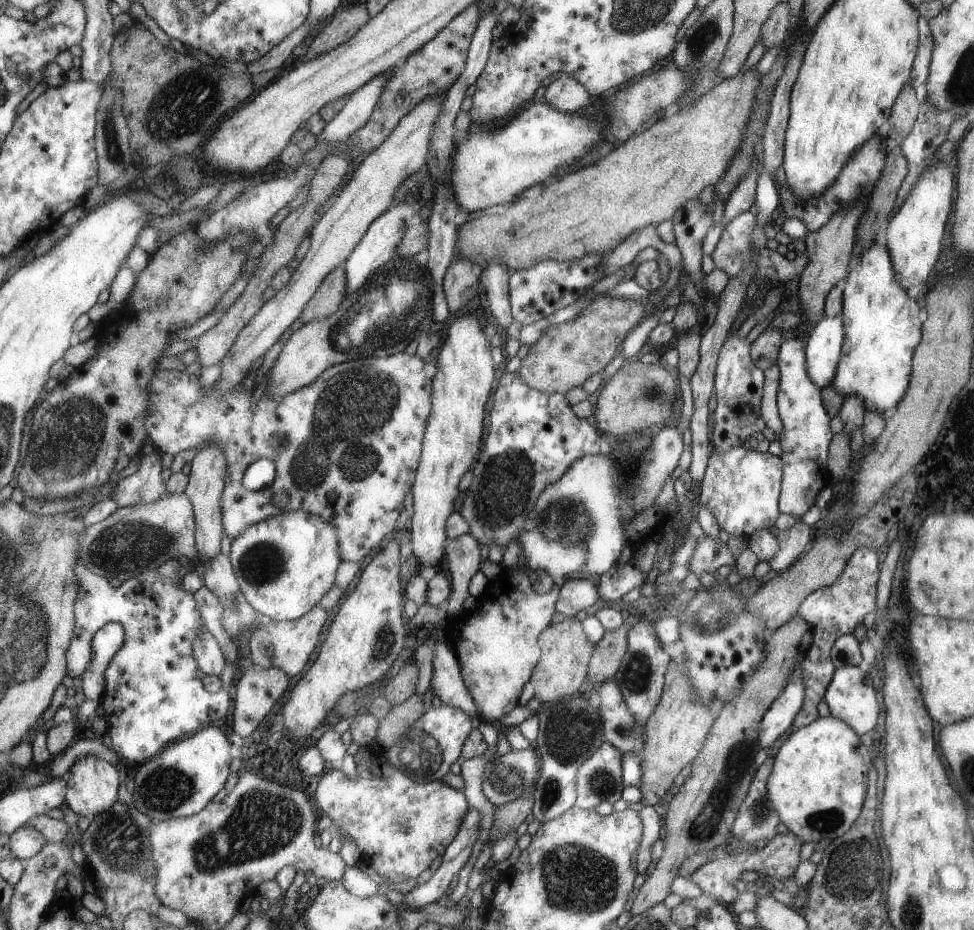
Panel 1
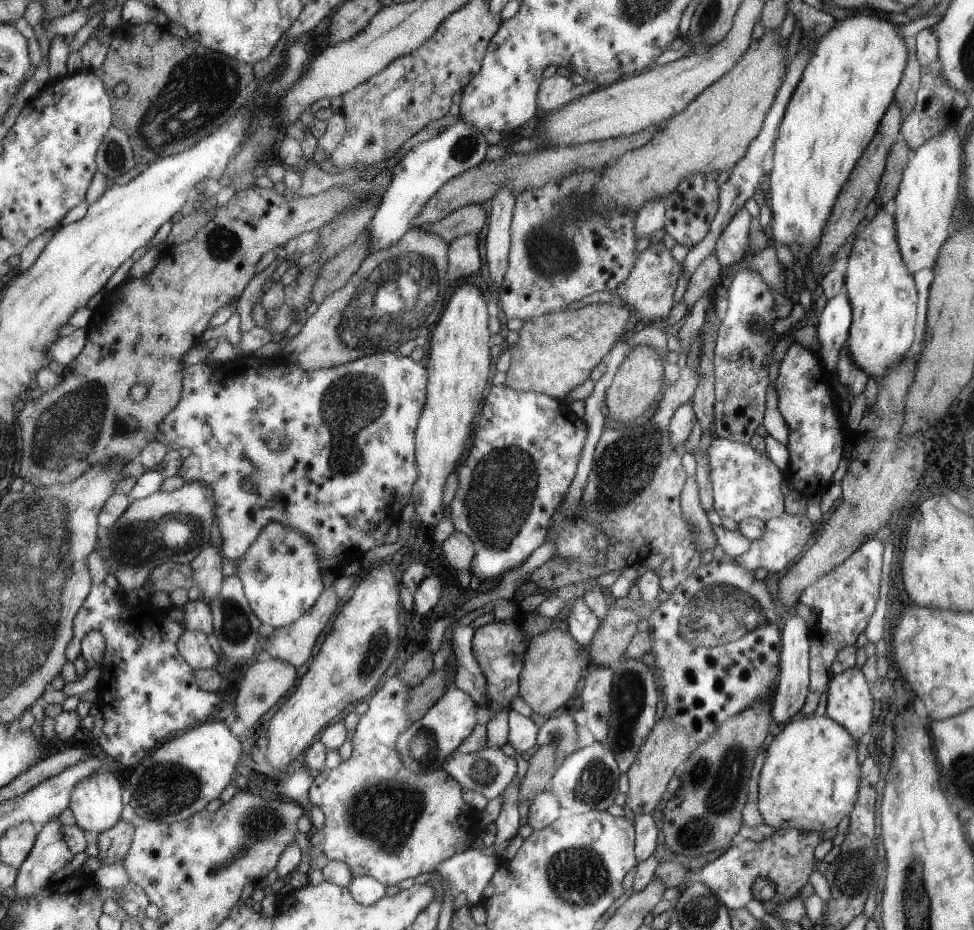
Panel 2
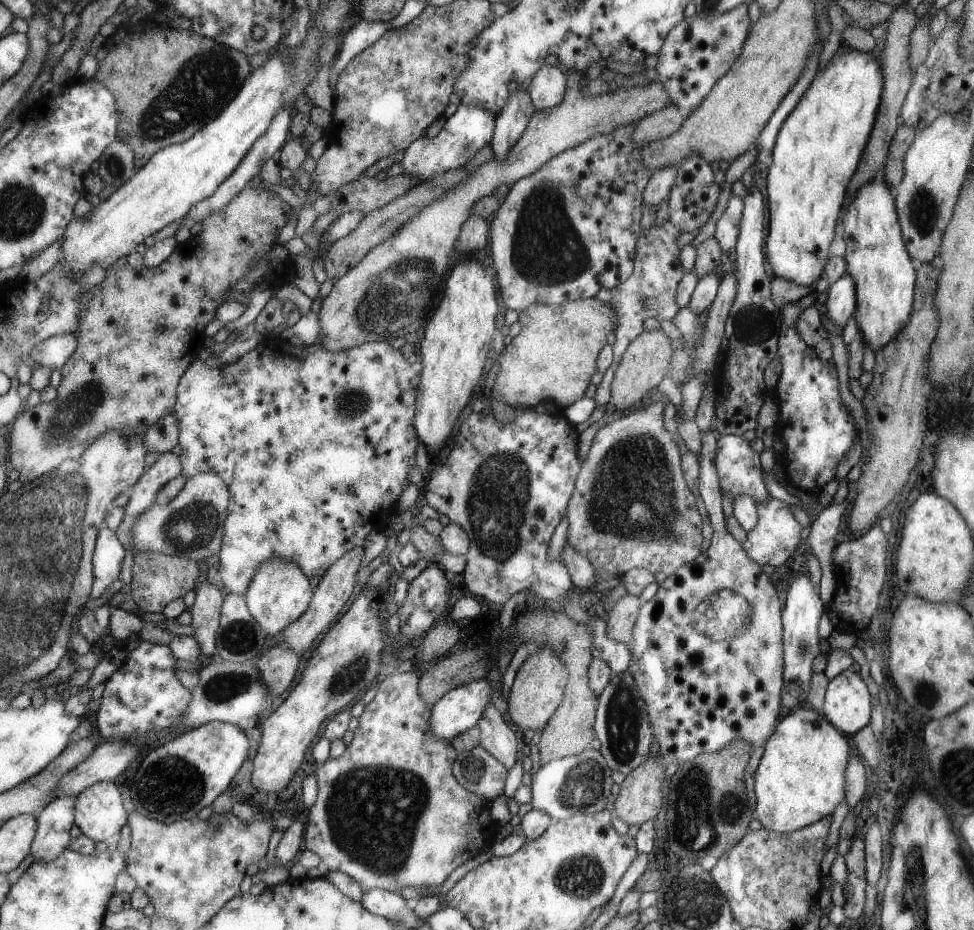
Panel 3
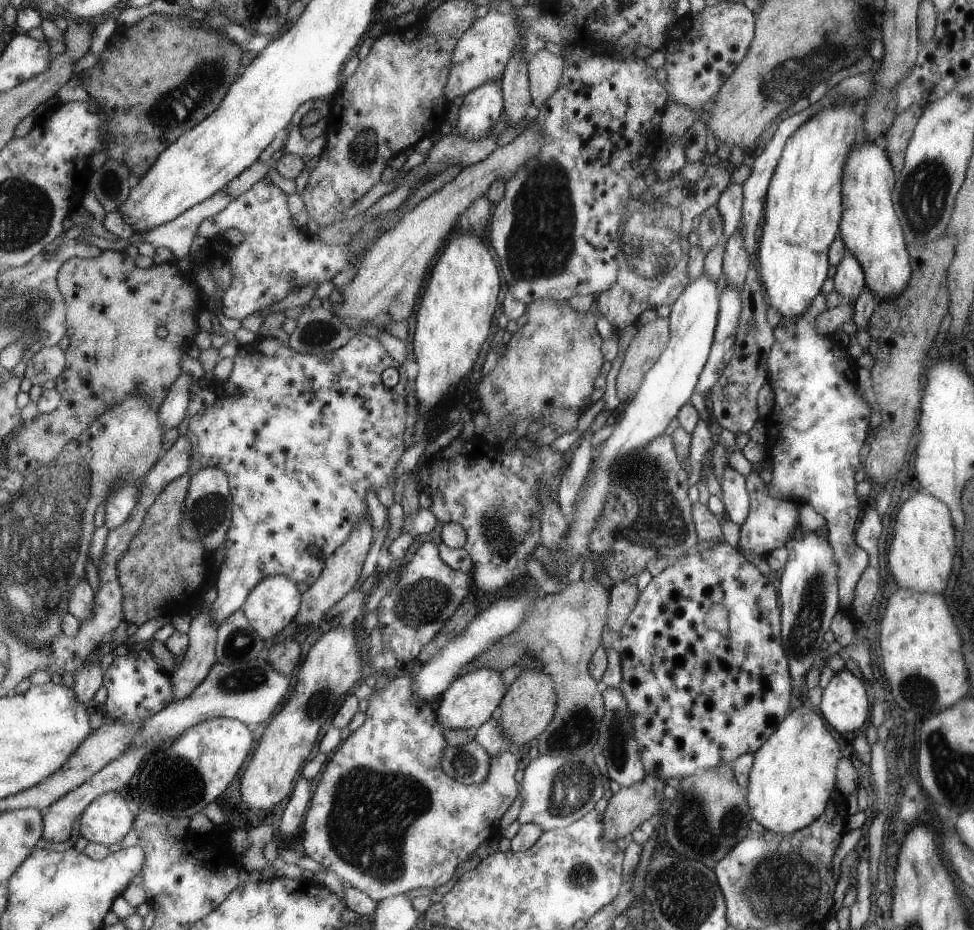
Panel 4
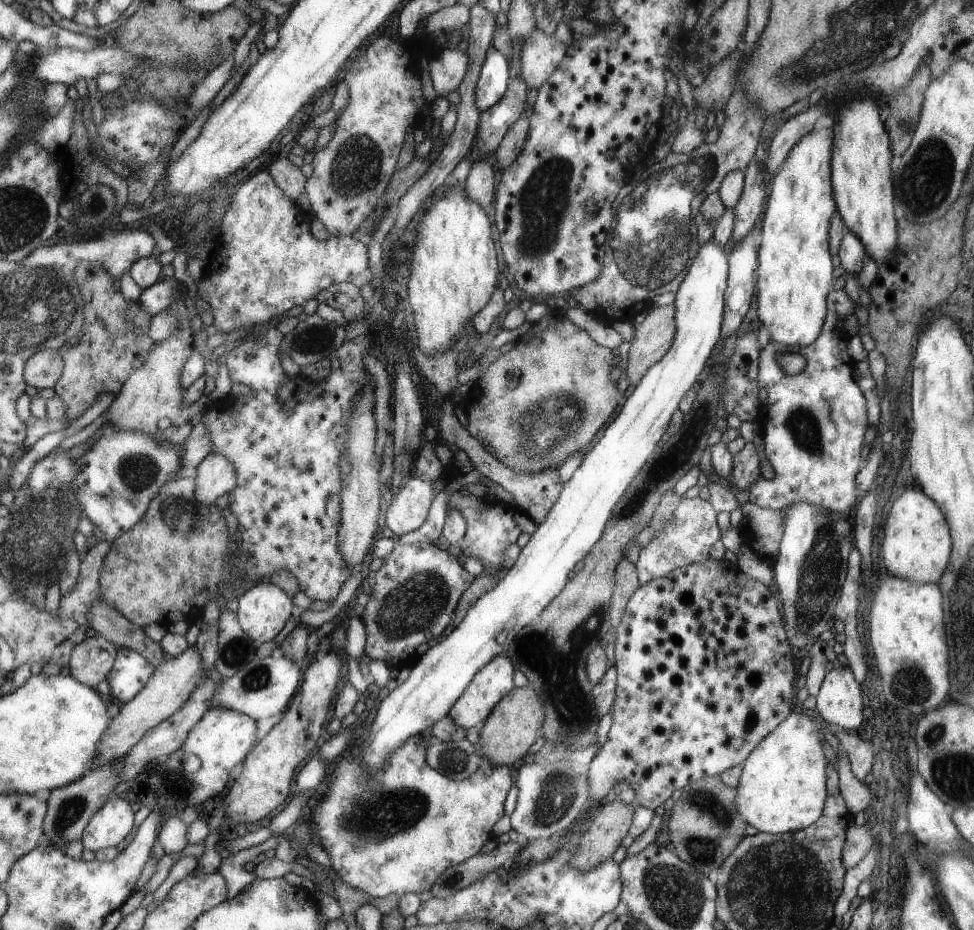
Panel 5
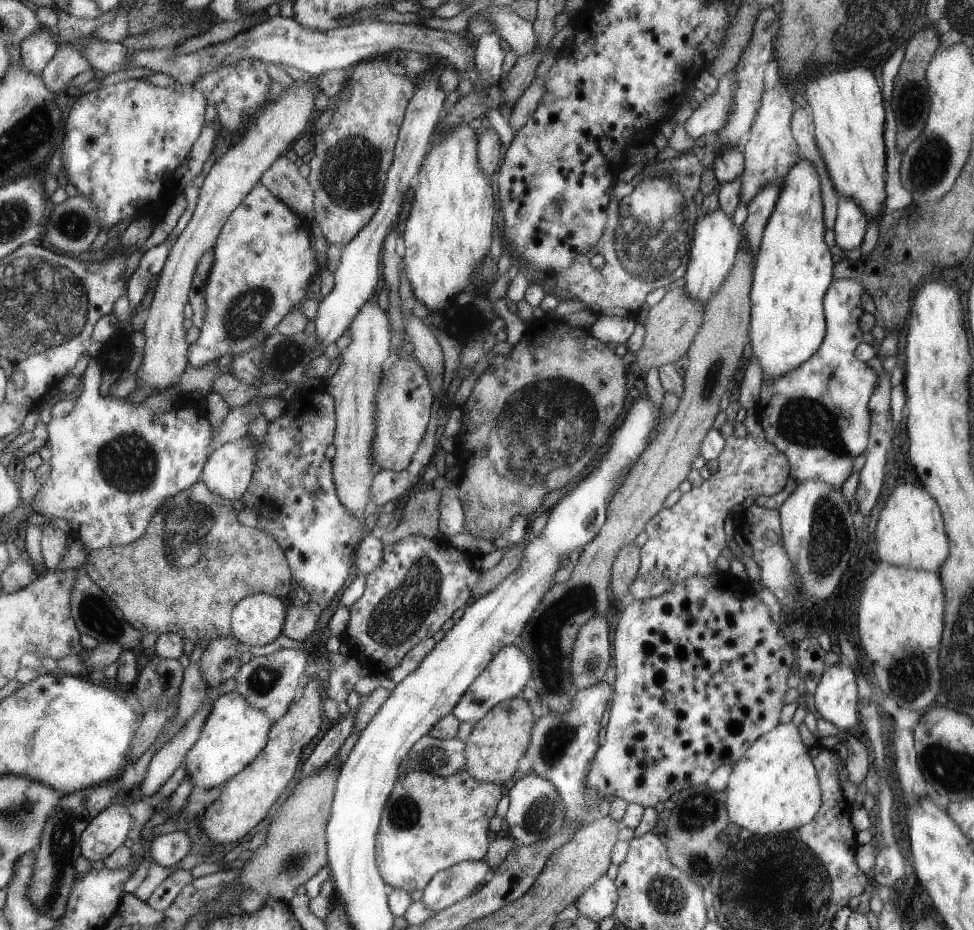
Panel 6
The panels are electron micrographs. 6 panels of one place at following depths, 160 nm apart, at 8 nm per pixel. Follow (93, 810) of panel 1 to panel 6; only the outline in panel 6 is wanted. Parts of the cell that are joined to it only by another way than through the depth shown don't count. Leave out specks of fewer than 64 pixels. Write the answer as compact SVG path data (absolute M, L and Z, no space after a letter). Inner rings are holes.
M113 802L93 819L82 834L82 854L91 862L103 862L125 844L132 826L133 818L127 807Z

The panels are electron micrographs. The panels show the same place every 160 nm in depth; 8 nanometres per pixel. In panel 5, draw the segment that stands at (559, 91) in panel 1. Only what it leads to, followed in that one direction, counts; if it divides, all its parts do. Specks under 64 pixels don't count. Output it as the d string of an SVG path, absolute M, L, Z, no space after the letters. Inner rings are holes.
M535 28L520 45L520 76L527 89L537 90L558 67L570 43L559 42Z

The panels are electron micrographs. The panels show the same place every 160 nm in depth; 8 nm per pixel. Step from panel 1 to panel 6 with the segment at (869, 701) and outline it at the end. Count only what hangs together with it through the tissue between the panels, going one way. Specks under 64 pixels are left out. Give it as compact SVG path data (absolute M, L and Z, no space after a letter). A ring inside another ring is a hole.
M839 663L826 667L813 694L813 706L819 716L845 732L857 722L858 688L851 669Z

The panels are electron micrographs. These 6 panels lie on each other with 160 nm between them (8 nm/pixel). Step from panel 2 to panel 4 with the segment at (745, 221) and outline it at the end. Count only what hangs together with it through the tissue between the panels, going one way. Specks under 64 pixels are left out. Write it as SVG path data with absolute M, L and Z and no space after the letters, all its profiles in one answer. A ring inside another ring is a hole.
M729 183L718 196L714 205L721 217L721 240L726 241L739 228L742 209L742 185Z

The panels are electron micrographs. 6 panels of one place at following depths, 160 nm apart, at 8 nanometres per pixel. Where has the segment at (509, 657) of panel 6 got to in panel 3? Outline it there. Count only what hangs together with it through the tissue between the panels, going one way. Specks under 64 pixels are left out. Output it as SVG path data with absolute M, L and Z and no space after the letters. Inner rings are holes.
M479 678L443 694L430 708L430 730L434 736L450 742L453 737L477 725L490 702L489 687Z

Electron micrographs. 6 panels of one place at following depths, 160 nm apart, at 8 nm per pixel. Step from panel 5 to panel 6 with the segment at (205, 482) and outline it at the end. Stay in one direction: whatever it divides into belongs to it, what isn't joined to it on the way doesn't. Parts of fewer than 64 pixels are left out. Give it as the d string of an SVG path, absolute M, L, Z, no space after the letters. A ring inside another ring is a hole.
M248 438L235 439L211 452L201 480L226 499L241 499L252 481L256 463L254 444Z

